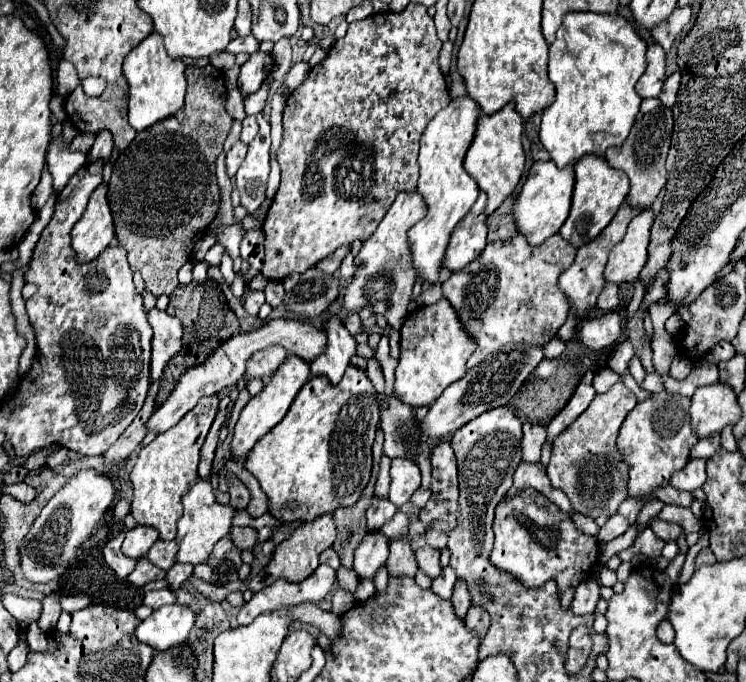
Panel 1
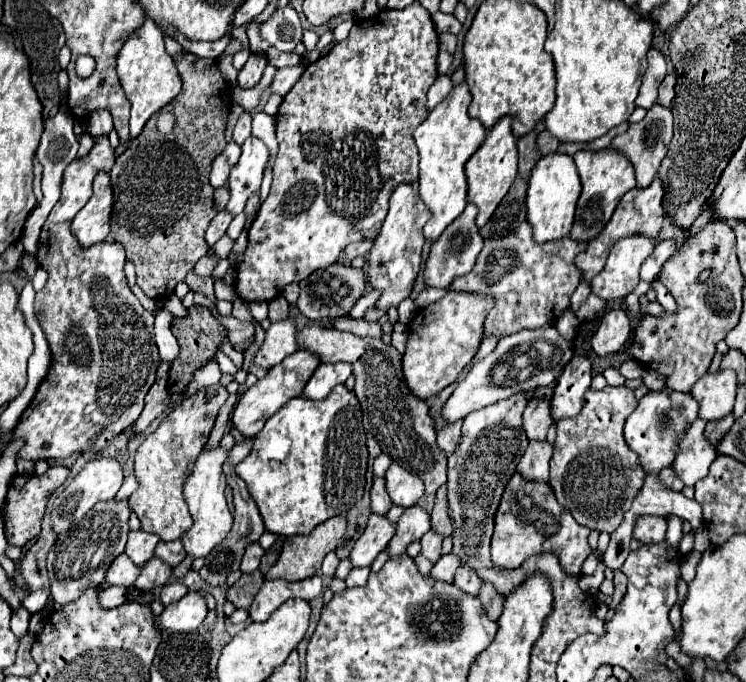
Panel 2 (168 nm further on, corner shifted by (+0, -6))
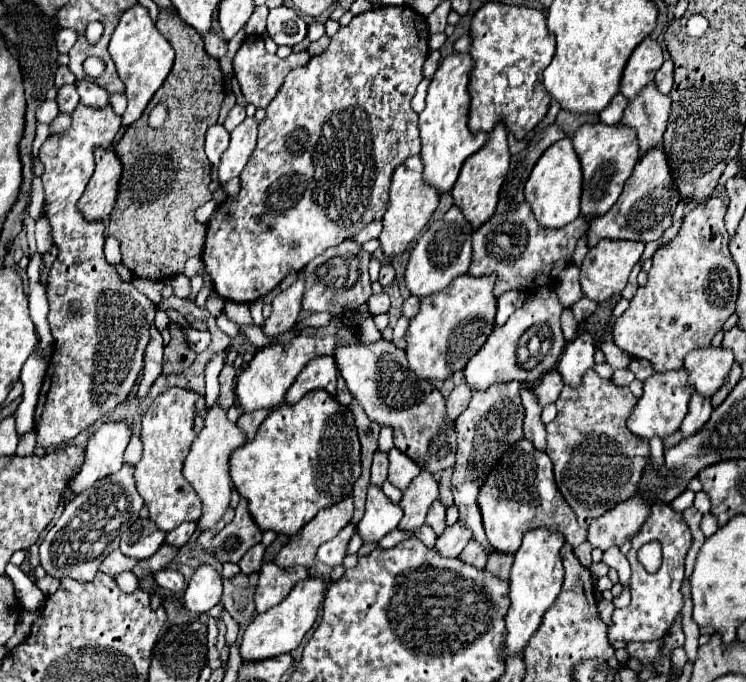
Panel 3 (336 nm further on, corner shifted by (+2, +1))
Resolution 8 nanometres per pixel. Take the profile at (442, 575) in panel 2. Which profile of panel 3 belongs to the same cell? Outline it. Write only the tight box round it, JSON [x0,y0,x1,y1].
[435,522,471,558]

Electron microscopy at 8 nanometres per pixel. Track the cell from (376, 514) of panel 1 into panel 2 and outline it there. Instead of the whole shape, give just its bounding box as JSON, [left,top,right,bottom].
[371,477,393,515]

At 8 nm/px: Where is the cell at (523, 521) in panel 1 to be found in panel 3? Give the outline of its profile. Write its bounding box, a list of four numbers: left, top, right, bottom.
[479,438,587,554]

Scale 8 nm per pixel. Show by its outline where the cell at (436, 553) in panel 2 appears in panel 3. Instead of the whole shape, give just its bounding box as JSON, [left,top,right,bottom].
[427,498,445,534]

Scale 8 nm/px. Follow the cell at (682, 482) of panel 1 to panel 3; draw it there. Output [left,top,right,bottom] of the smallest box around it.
[681,394,713,436]

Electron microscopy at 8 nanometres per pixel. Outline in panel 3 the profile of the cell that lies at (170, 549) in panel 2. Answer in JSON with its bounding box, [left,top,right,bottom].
[165,522,197,548]

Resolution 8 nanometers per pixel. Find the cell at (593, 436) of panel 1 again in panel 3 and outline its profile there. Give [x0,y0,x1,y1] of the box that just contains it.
[545,368,649,528]

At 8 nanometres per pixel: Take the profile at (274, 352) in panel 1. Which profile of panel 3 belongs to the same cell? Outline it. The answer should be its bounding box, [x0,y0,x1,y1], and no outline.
[263,272,305,338]

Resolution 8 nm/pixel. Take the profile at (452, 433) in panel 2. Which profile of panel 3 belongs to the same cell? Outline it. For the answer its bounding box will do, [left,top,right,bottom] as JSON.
[447,382,473,420]

